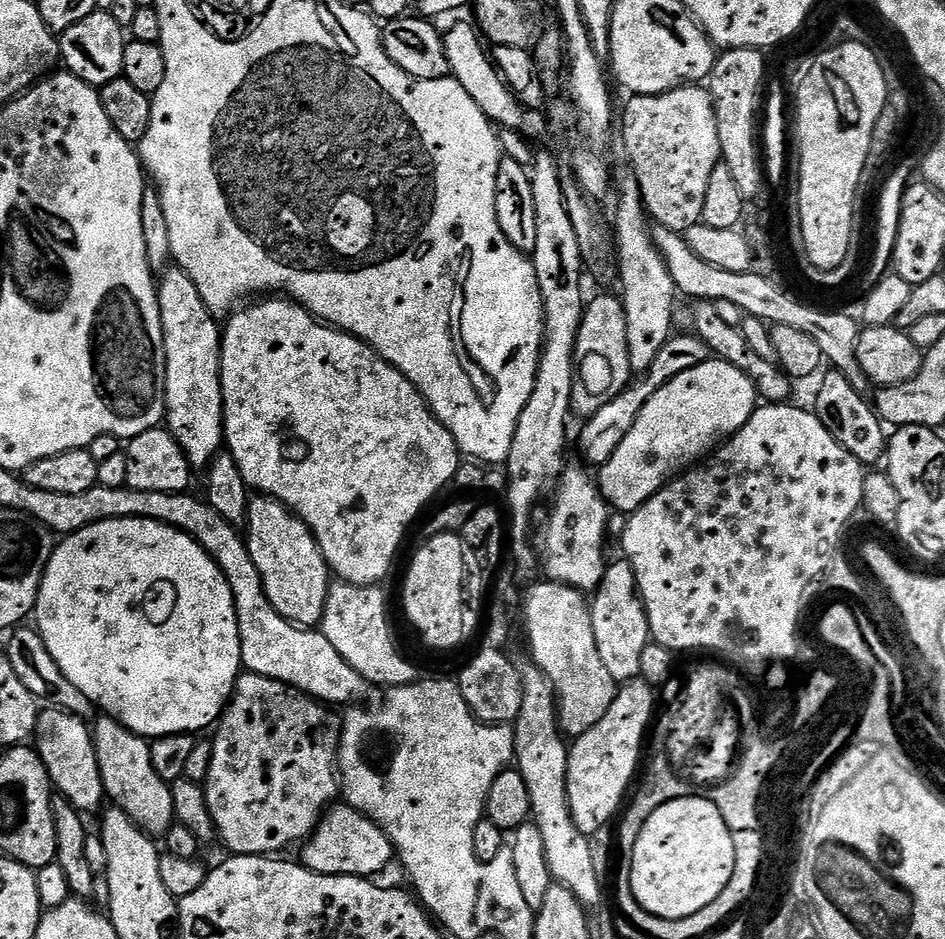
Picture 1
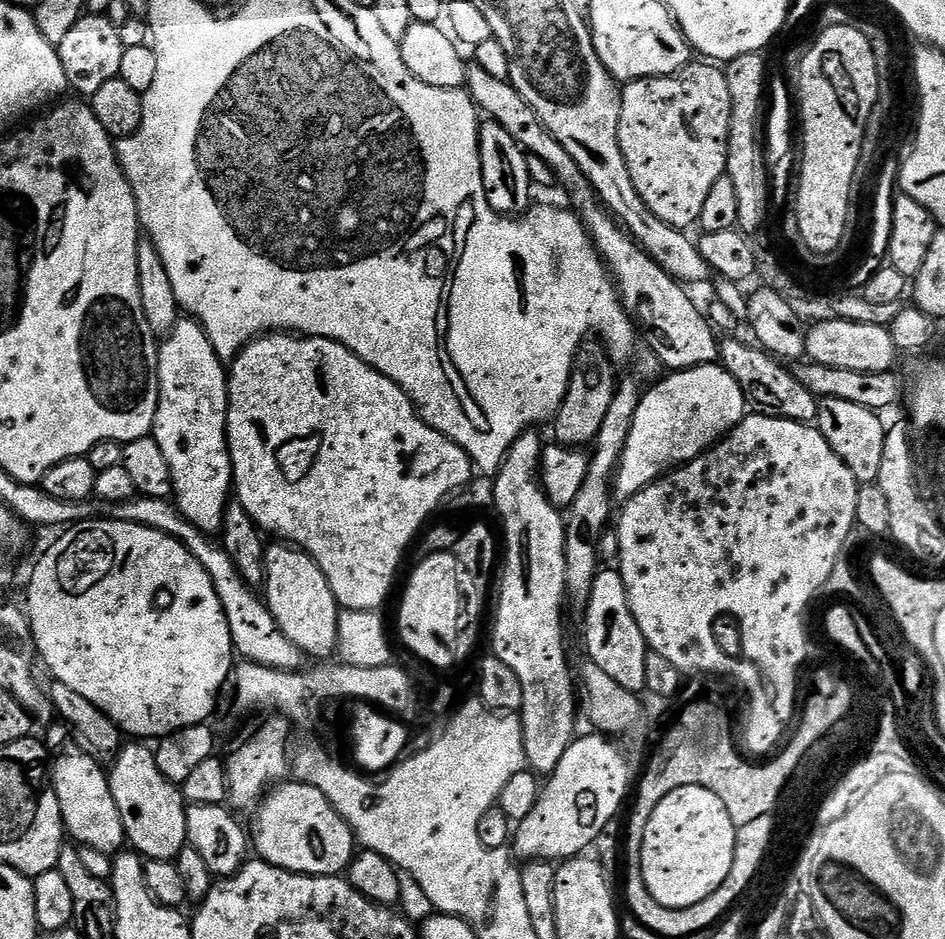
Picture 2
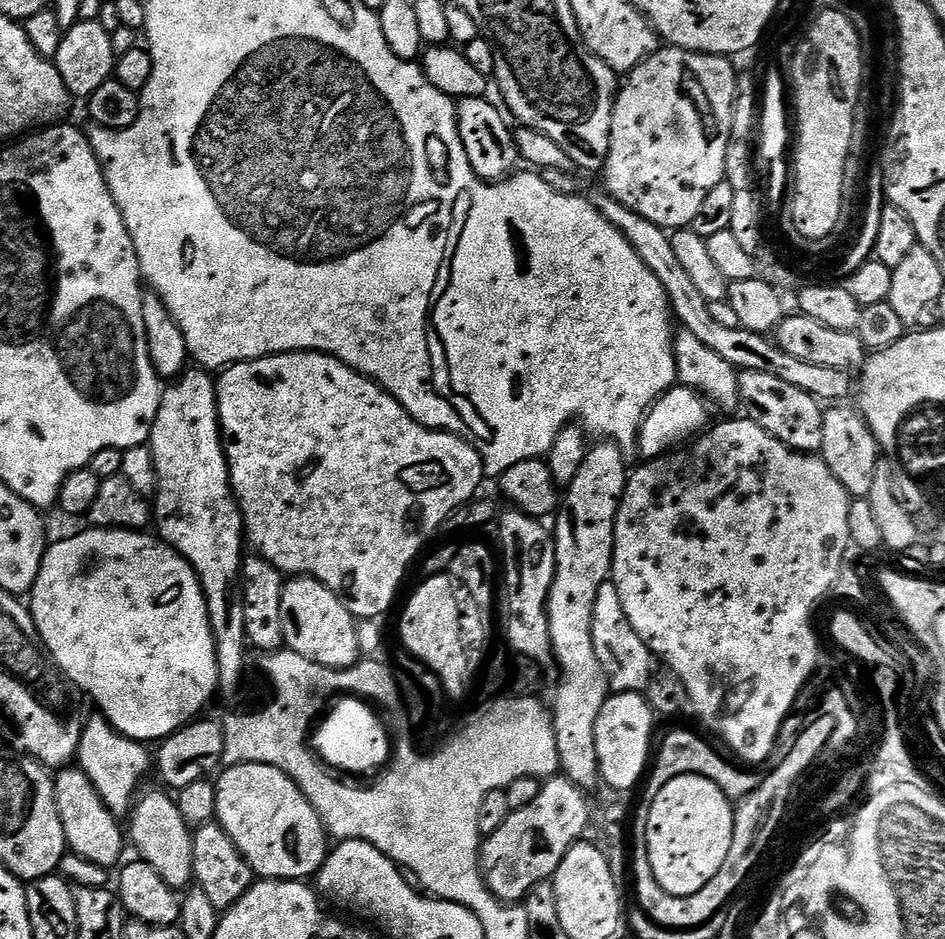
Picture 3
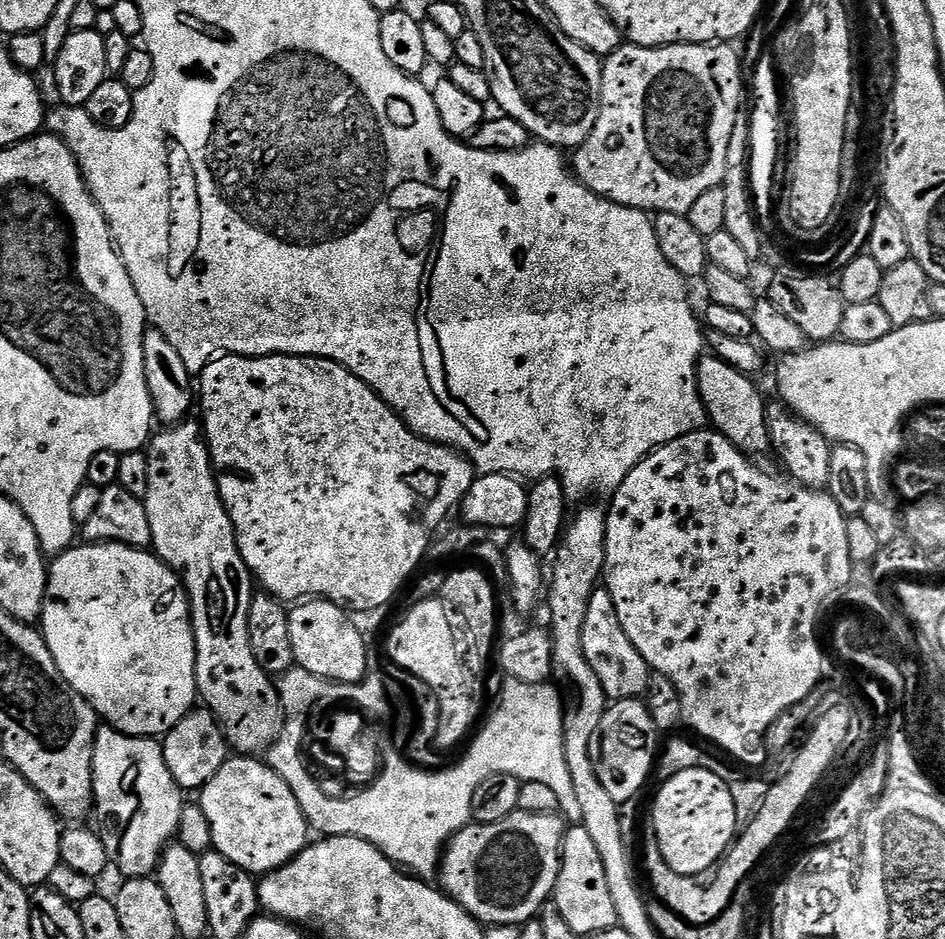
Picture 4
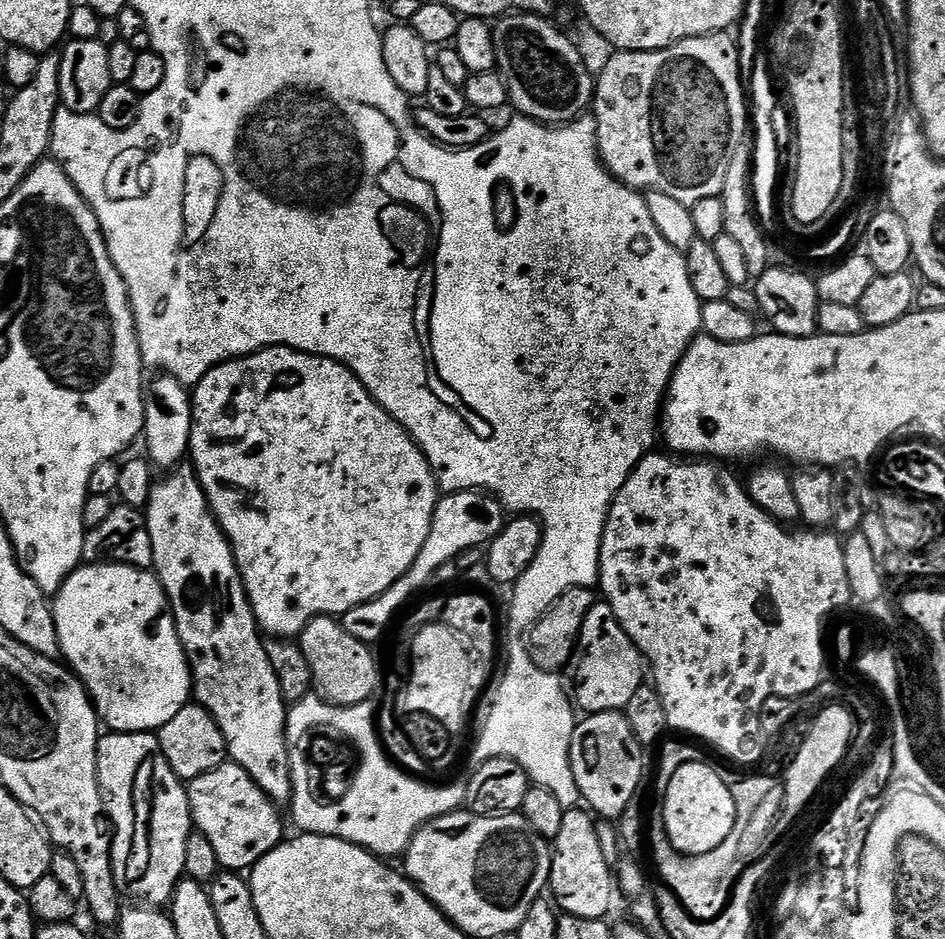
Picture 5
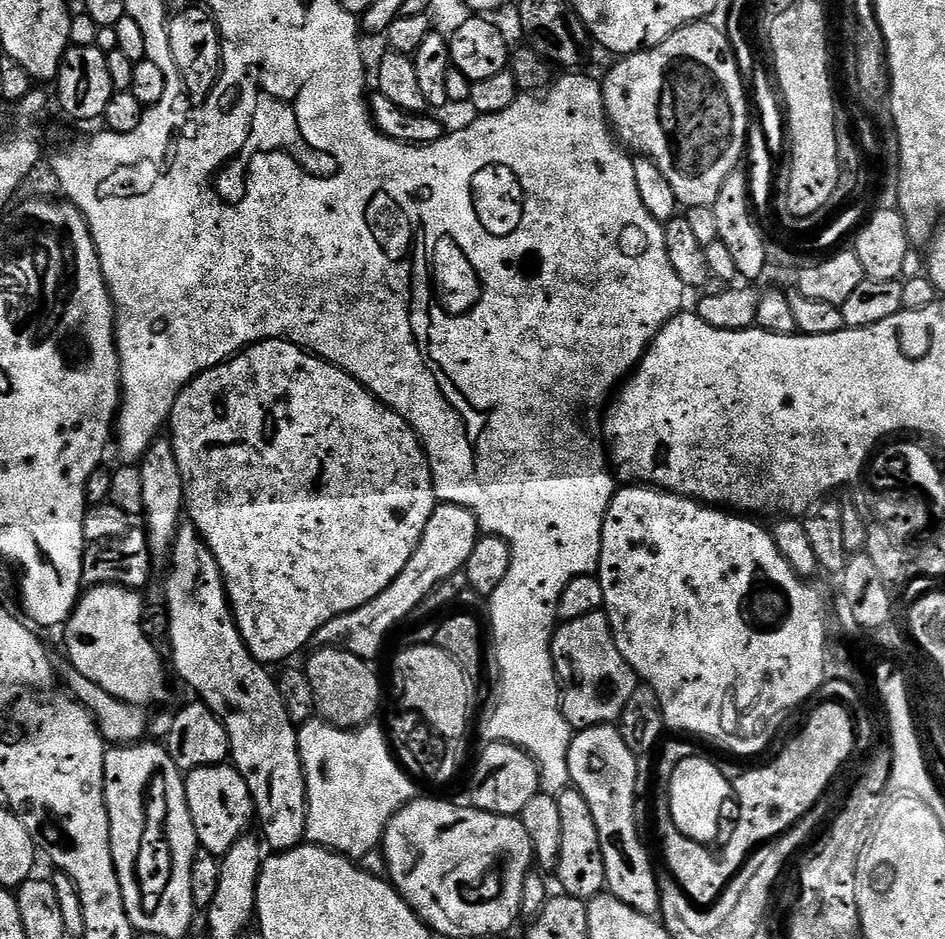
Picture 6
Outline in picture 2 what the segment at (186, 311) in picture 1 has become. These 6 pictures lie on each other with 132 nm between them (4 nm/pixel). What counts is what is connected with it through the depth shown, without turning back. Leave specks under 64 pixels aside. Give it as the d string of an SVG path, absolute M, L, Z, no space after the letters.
M181 318L159 345L158 382L160 401L150 433L162 450L172 475L176 509L198 530L216 534L224 527L224 515L234 492L232 455L228 449L228 372L225 361L214 350L206 330L197 320Z

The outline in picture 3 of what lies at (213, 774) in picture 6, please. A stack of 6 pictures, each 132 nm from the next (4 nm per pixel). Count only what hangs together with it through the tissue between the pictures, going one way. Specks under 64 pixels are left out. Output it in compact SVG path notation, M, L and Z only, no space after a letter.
M233 764L225 767L219 776L220 780L215 781L218 794L216 820L226 830L226 834L234 838L234 846L238 846L253 873L266 880L304 882L315 877L328 859L330 837L314 806L304 797L302 790L298 790L295 782L273 764Z

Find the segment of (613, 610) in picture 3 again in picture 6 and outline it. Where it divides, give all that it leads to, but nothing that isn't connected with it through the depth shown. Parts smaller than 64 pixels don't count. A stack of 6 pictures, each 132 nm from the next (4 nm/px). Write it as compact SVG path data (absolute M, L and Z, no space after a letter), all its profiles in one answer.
M597 611L586 614L585 617L563 621L552 637L552 657L556 663L556 675L562 685L560 709L569 726L579 730L597 728L600 724L615 725L622 710L626 710L626 702L630 702L630 694L634 694L638 687L638 677L622 656L622 650L618 650L607 615L603 611Z

